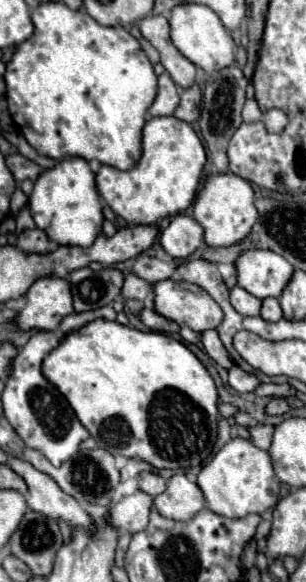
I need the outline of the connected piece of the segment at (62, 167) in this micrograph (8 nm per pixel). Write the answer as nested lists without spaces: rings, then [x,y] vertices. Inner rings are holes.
[[[71,157],[59,161],[53,169],[45,169],[35,181],[33,193],[29,197],[29,207],[35,225],[59,245],[89,247],[95,241],[95,235],[101,231],[103,213],[95,189],[95,175],[91,173],[85,159]]]

